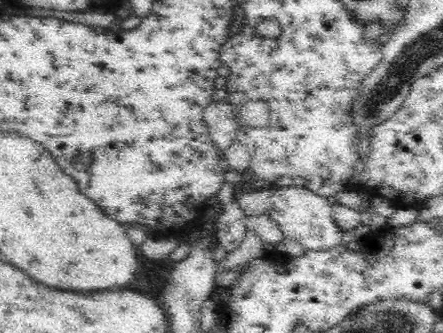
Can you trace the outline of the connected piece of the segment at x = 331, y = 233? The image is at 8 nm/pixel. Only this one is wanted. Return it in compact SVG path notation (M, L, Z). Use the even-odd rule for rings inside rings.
M269 186L255 191L235 192L234 200L242 212L254 222L260 215L266 214L275 222L274 236L284 244L291 244L299 250L326 251L348 242L348 237L341 232L332 217L332 199L318 195L305 187Z

